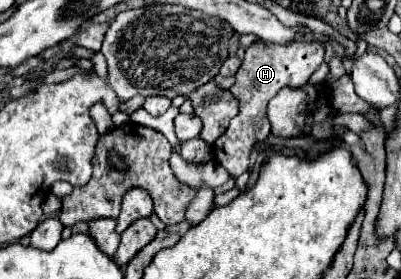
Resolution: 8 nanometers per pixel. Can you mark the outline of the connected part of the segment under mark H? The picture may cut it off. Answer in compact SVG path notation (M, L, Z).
M300 34L288 44L274 44L266 40L252 42L246 52L240 70L236 72L236 82L230 92L240 102L240 112L230 120L228 130L214 142L214 158L230 172L230 176L238 178L248 170L252 150L270 136L270 122L266 118L266 104L274 98L284 86L300 88L308 82L308 78L318 70L324 62L324 44L320 40L306 40Z

